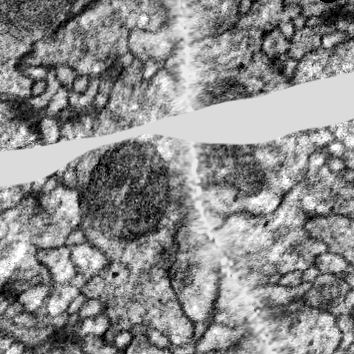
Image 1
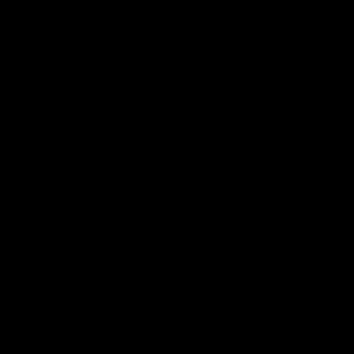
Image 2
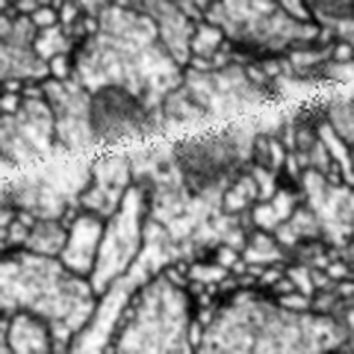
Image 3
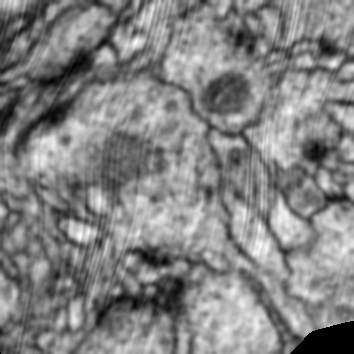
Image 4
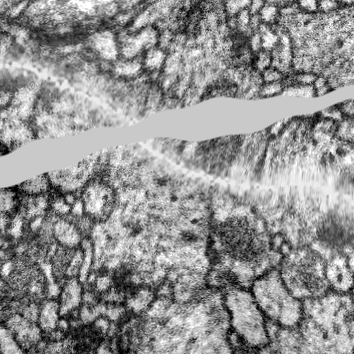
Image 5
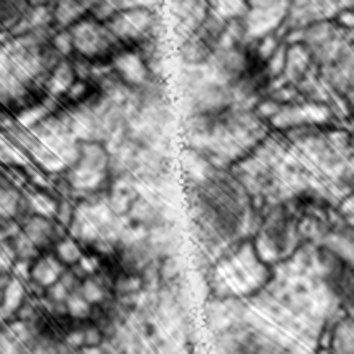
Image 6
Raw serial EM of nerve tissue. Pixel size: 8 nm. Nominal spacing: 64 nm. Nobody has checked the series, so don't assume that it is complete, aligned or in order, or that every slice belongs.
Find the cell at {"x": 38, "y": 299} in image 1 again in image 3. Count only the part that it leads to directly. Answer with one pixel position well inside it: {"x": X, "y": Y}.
{"x": 297, "y": 273}

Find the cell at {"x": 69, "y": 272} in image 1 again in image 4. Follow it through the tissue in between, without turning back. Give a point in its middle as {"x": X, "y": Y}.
{"x": 82, "y": 233}

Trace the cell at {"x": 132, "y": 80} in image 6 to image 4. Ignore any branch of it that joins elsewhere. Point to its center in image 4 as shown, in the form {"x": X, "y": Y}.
{"x": 102, "y": 55}

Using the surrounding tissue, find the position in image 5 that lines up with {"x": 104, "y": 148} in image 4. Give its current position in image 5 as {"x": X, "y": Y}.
{"x": 121, "y": 158}

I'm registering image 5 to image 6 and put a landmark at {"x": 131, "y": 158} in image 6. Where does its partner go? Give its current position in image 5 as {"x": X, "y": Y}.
{"x": 135, "y": 169}

